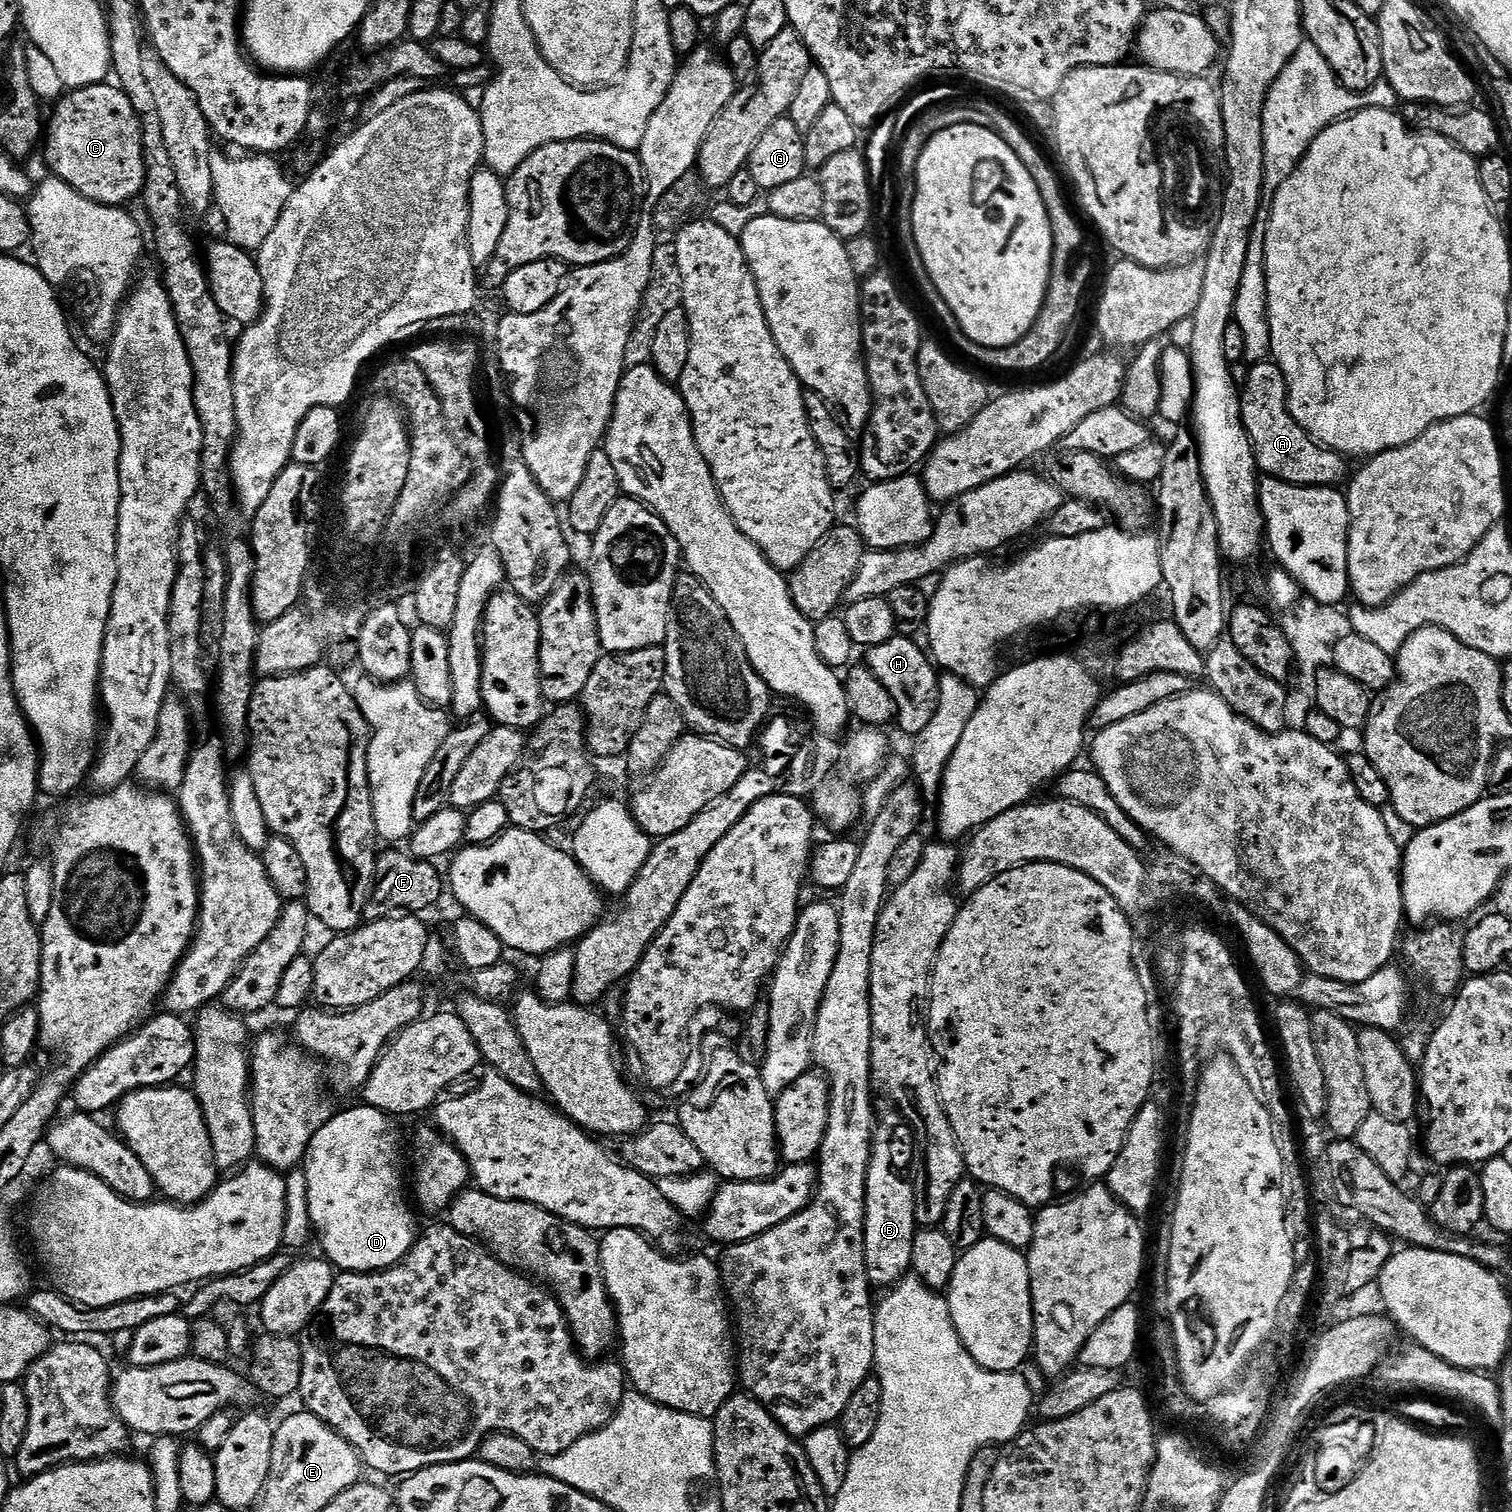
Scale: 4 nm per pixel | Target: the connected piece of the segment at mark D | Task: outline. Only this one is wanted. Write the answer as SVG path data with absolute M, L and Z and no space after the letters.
M359 1106L360 1108L348 1108L345 1110L345 1112L337 1111L327 1122L325 1122L324 1125L319 1128L319 1130L314 1134L314 1138L312 1139L312 1144L308 1148L308 1154L306 1157L307 1164L306 1164L306 1175L308 1178L308 1209L310 1210L310 1214L312 1215L312 1227L314 1229L315 1235L320 1235L320 1244L322 1247L324 1247L323 1255L327 1257L329 1261L337 1269L339 1269L340 1272L382 1272L386 1268L393 1268L395 1264L401 1263L403 1261L404 1257L408 1255L409 1252L412 1251L413 1248L416 1247L416 1242L418 1239L418 1231L416 1232L416 1216L414 1213L412 1213L413 1205L410 1203L408 1205L408 1200L406 1197L404 1197L404 1184L402 1181L400 1181L400 1176L398 1173L396 1173L396 1168L392 1164L396 1164L400 1160L400 1128L395 1119L393 1117L389 1116L387 1112L383 1112L382 1110L378 1110L377 1108L369 1108L367 1106Z

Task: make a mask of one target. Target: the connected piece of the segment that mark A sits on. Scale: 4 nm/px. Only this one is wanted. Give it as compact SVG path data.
M1256 362L1249 368L1252 369L1248 372L1248 381L1245 384L1243 381L1240 392L1240 417L1252 439L1257 469L1264 476L1275 476L1288 484L1303 484L1305 488L1343 485L1349 475L1345 457L1313 440L1292 416L1288 409L1288 383L1280 367L1275 362Z

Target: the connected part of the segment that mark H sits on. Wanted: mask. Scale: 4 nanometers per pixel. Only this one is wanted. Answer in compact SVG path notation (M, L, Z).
M897 634L882 642L882 646L867 649L866 663L873 679L884 686L887 697L892 701L898 713L898 724L909 738L915 738L926 730L937 708L939 698L939 671L929 653L916 645L915 639Z

